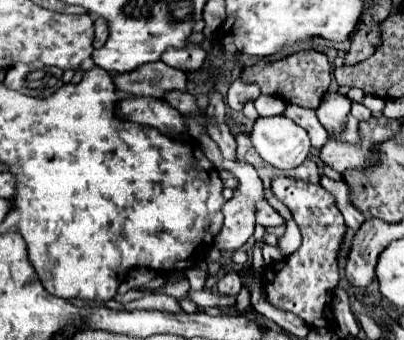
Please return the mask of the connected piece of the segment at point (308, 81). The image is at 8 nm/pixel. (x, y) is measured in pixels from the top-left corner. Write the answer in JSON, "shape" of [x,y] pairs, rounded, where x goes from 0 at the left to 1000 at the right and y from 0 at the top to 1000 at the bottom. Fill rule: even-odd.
{"shape":[[[750,150],[750,156],[730,156],[700,179],[641,179],[631,191],[631,209],[601,209],[597,232],[606,244],[631,244],[641,250],[646,274],[661,279],[681,279],[696,285],[710,303],[730,303],[740,315],[755,321],[785,321],[795,279],[809,268],[814,244],[819,244],[819,185],[800,156],[785,150]]]}

